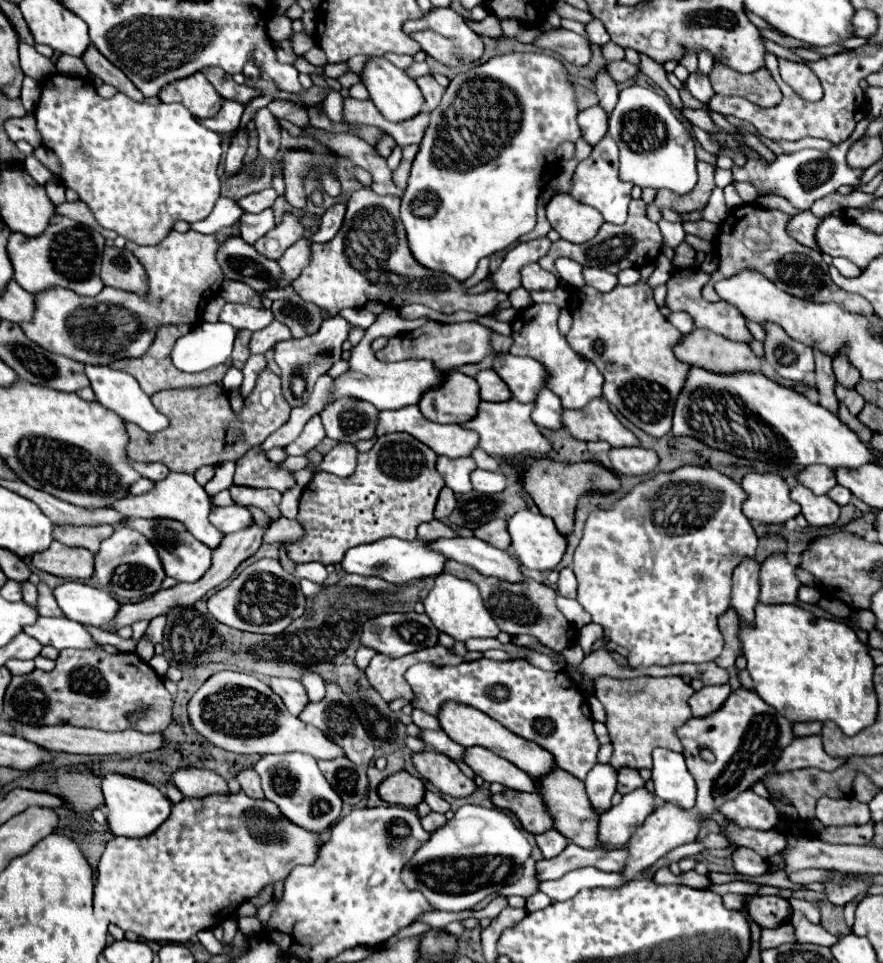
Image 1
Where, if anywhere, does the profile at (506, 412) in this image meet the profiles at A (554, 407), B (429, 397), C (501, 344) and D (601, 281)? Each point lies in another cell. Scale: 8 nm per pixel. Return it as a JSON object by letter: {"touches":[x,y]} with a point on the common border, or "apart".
{"A":{"touches":[531,417]},"B":{"touches":[475,413]},"C":"apart","D":"apart"}

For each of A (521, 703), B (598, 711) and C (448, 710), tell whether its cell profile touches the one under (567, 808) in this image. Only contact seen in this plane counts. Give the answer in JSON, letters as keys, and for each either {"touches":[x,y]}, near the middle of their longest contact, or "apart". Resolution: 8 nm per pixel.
{"A":{"touches":[570,774]},"B":"apart","C":{"touches":[547,772]}}

